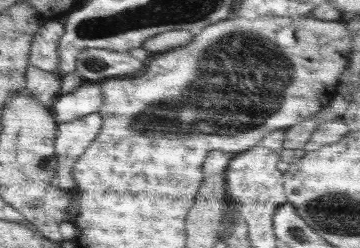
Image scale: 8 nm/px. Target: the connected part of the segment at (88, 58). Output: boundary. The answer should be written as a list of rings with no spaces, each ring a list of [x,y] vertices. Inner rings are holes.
[[[87,48],[77,55],[76,71],[85,81],[101,81],[109,77],[139,75],[146,63],[131,57],[129,52],[105,48]]]

